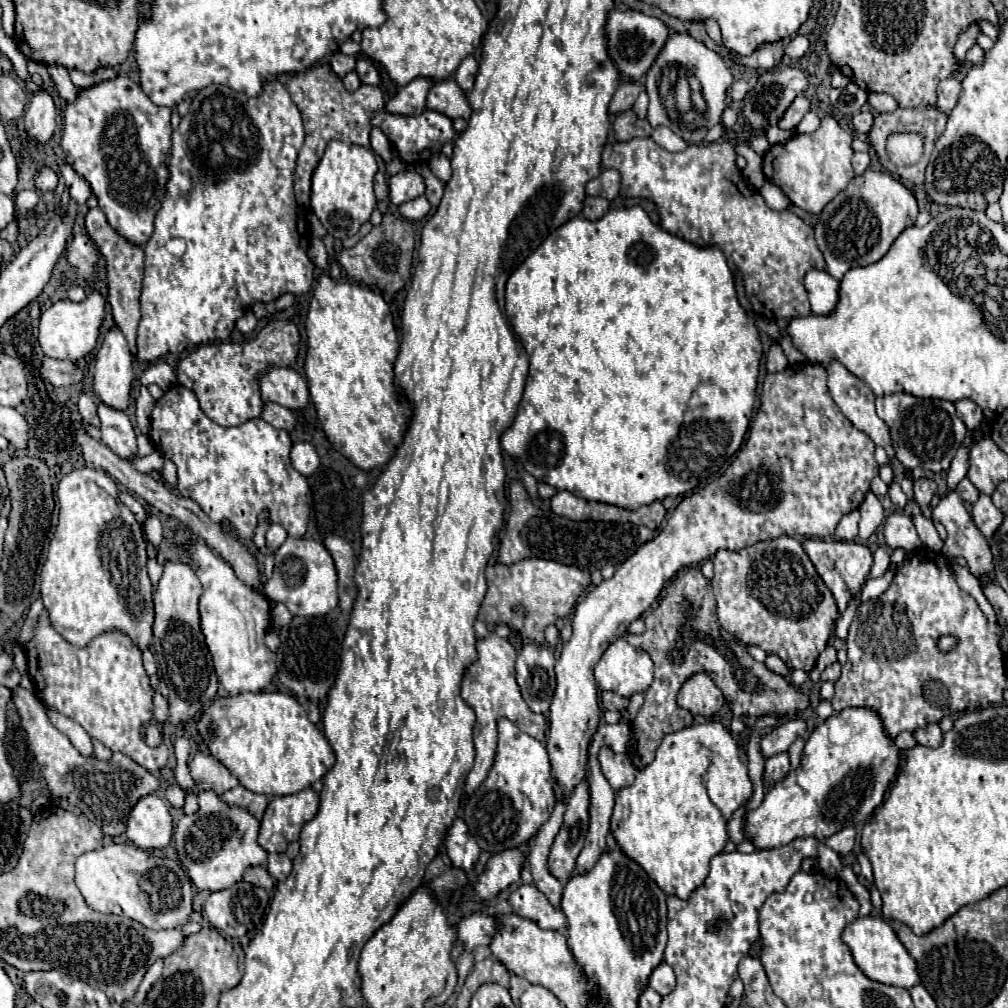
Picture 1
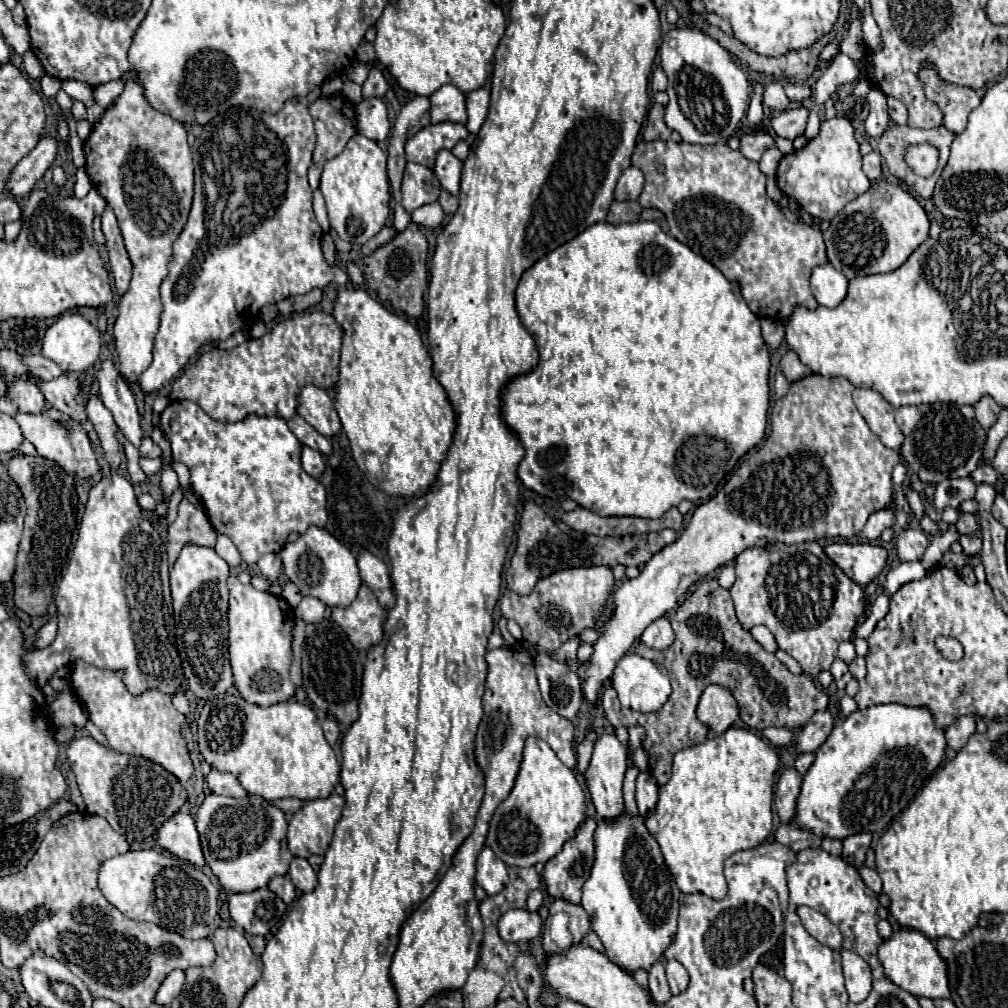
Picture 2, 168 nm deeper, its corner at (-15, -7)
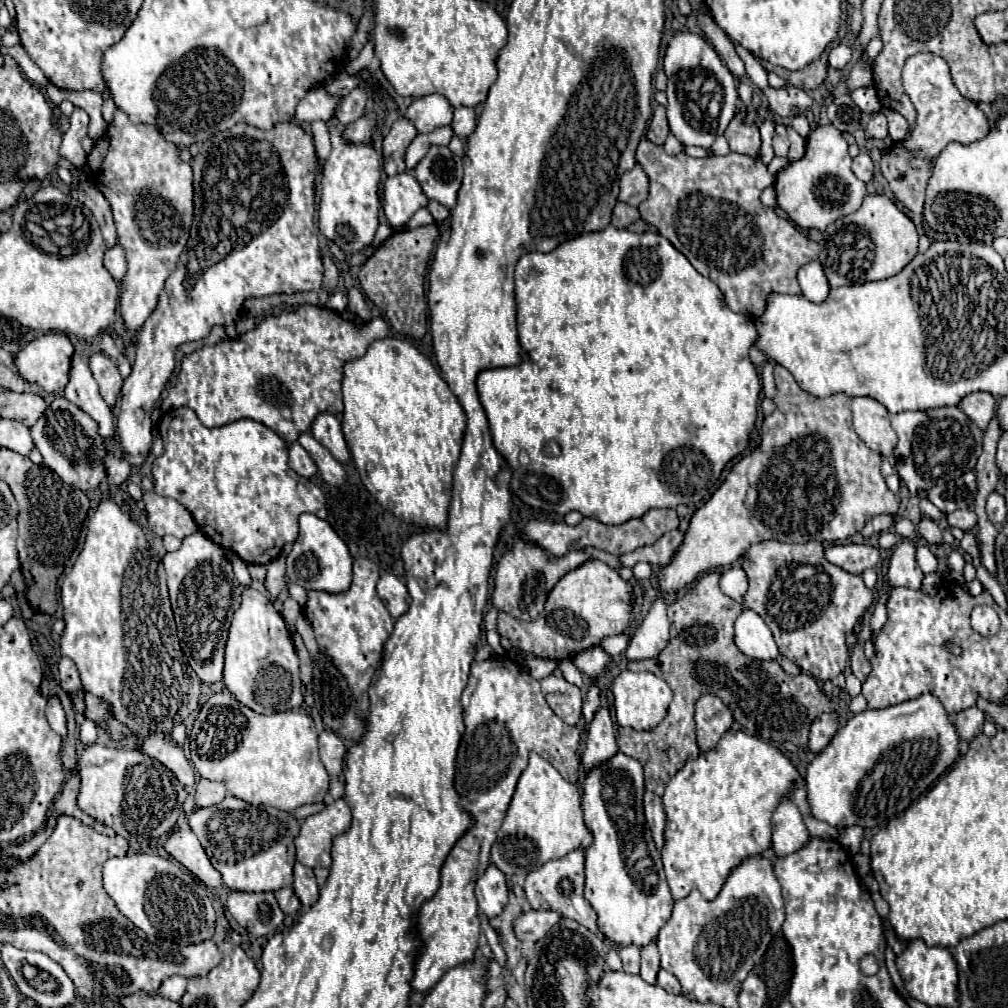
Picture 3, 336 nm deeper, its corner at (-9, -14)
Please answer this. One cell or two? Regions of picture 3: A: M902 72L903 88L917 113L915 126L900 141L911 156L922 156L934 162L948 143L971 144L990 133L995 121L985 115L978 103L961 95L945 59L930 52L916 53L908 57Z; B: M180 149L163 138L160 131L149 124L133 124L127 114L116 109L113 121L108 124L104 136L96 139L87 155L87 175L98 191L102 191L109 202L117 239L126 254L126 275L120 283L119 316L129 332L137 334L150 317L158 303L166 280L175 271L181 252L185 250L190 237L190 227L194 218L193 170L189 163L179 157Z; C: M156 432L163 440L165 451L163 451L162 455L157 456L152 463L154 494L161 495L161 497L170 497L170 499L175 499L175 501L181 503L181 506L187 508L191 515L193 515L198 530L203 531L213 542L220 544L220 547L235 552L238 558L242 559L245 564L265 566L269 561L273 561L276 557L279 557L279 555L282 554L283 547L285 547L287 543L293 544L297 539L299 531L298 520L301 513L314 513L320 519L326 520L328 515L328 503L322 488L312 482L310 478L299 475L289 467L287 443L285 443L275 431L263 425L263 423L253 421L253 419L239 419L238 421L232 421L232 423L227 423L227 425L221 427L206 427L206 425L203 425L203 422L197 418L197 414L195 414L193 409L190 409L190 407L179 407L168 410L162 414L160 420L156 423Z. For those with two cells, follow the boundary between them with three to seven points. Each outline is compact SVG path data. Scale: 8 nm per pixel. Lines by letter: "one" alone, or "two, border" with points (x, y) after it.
A: one
B: one
C: one

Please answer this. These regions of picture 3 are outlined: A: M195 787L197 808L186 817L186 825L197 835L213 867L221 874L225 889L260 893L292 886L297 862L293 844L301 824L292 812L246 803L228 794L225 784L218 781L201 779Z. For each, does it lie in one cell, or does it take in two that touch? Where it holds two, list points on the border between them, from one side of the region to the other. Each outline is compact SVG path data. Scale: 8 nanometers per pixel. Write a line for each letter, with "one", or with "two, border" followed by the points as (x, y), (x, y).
A: two, border (227, 793), (217, 804), (197, 808)

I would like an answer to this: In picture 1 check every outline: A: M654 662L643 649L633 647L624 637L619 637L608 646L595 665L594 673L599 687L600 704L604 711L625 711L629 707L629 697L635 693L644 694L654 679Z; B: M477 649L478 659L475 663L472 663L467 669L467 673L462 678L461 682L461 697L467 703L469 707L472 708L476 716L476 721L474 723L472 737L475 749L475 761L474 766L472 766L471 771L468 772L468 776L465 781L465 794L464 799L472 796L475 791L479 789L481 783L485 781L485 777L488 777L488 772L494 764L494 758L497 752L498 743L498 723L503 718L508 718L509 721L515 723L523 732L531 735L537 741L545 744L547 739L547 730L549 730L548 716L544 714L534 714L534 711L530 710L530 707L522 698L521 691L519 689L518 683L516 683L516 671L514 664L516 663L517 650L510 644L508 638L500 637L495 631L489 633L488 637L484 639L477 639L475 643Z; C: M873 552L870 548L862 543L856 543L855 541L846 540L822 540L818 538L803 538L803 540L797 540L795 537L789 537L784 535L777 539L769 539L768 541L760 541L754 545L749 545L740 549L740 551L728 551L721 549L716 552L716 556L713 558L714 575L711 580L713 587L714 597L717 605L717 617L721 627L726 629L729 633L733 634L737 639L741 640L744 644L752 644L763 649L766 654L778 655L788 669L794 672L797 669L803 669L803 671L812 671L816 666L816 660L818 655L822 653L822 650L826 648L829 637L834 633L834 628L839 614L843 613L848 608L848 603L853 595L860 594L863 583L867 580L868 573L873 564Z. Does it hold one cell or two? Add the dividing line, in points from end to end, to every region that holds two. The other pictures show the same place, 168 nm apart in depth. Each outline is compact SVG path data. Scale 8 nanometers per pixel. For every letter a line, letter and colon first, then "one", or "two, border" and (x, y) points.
A: two, border (600, 691), (602, 689), (609, 690), (628, 698)
B: one
C: two, border (802, 541), (800, 544), (803, 550), (823, 583), (833, 595), (839, 613)

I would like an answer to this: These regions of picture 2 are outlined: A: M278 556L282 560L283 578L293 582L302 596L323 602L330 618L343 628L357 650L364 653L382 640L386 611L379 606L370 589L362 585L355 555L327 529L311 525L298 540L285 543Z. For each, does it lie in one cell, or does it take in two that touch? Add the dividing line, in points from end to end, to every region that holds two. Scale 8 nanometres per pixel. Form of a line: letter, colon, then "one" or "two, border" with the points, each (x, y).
A: two, border (362, 585), (349, 604), (345, 607), (333, 607), (329, 612)

